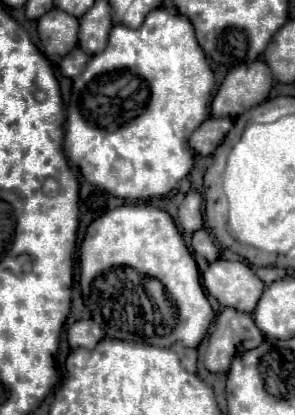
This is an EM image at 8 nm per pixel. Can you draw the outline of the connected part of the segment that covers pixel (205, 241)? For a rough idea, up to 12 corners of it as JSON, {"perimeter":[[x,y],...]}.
{"perimeter":[[206,228],[194,232],[192,248],[198,256],[214,262],[220,250]]}

